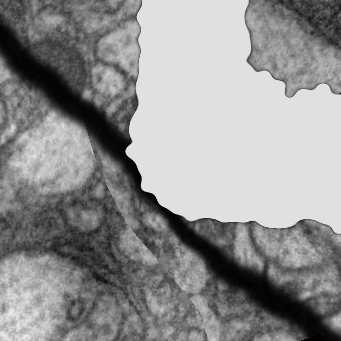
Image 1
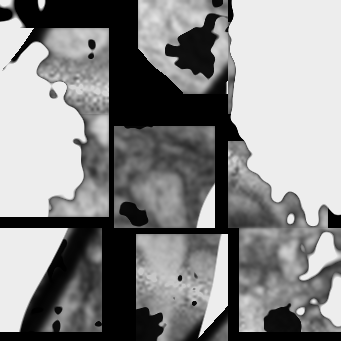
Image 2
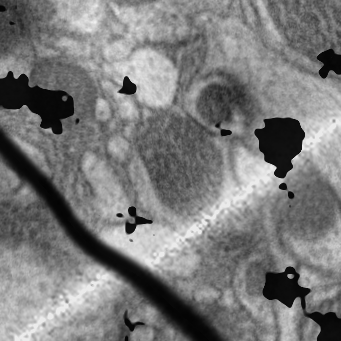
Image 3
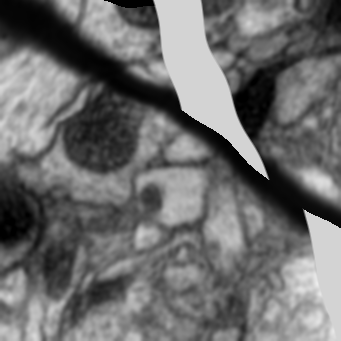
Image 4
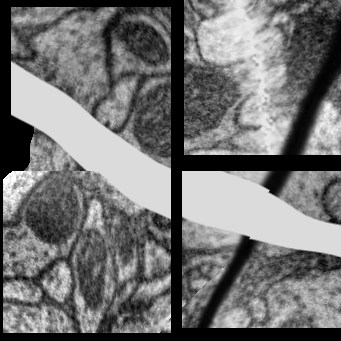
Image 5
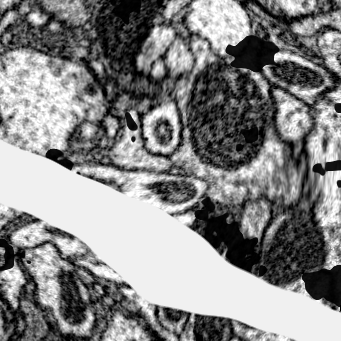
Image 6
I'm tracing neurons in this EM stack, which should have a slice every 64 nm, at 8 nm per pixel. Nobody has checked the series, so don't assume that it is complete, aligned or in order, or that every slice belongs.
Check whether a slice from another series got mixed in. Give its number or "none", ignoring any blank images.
none

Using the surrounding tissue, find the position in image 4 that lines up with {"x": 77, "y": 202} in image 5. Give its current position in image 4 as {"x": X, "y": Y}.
{"x": 32, "y": 213}

